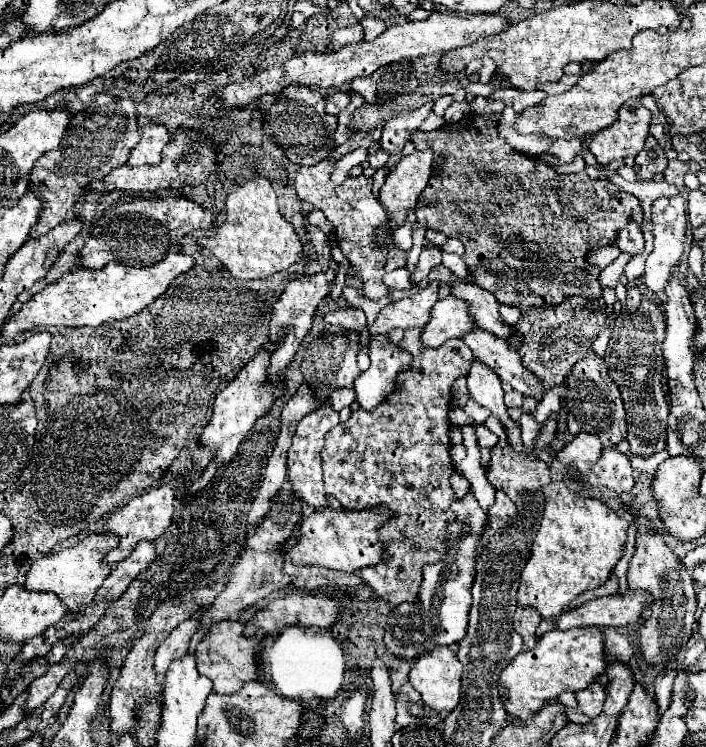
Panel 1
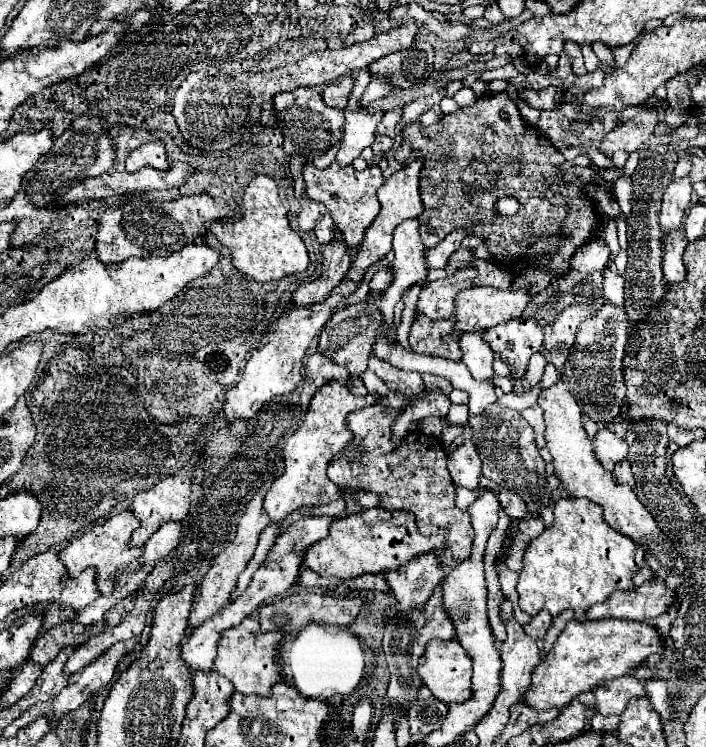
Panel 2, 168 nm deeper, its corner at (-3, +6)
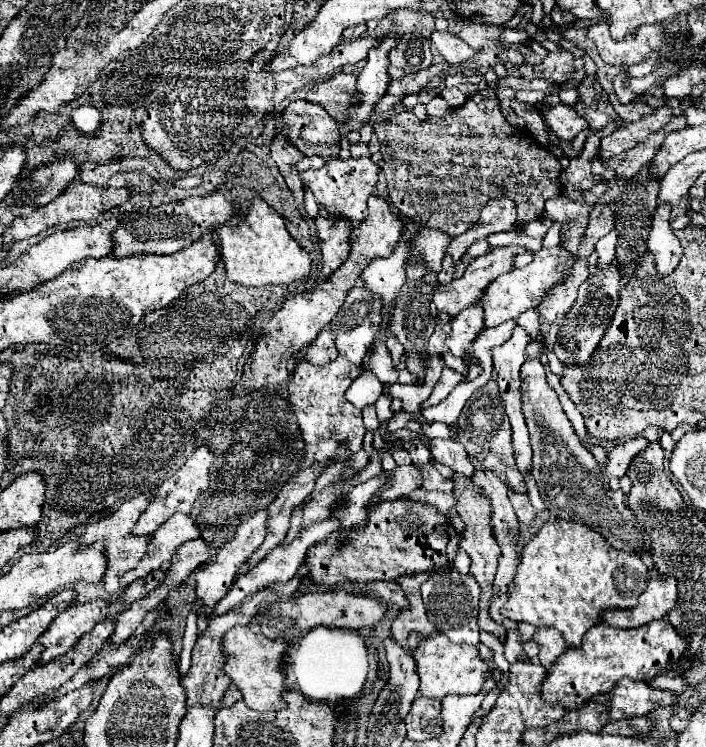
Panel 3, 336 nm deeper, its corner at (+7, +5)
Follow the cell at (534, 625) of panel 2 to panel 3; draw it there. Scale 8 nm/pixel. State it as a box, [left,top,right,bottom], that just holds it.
[533,626,565,668]

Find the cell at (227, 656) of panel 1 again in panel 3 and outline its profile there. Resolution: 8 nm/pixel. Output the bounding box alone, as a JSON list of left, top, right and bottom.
[221,626,287,710]

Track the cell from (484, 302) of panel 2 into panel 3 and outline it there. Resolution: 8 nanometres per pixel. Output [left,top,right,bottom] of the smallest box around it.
[477,246,575,328]

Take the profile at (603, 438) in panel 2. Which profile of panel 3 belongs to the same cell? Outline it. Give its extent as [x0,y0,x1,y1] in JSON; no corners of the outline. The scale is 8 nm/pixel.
[603,437,649,478]

